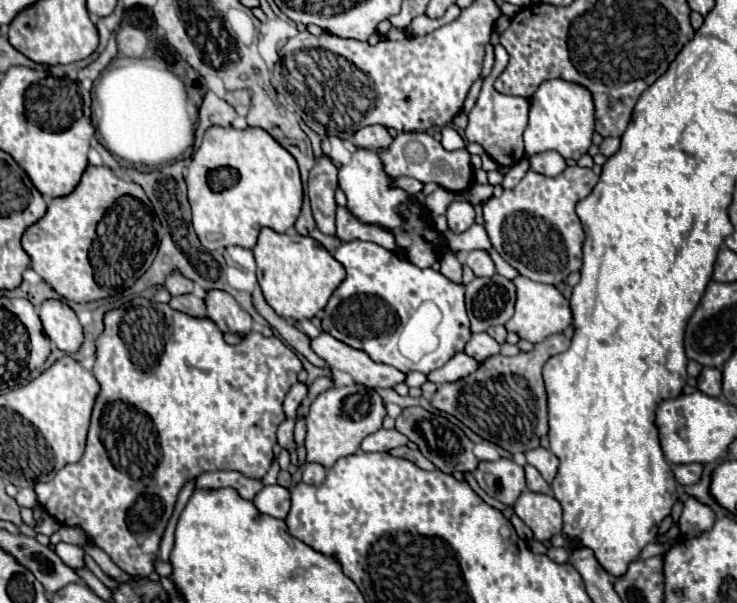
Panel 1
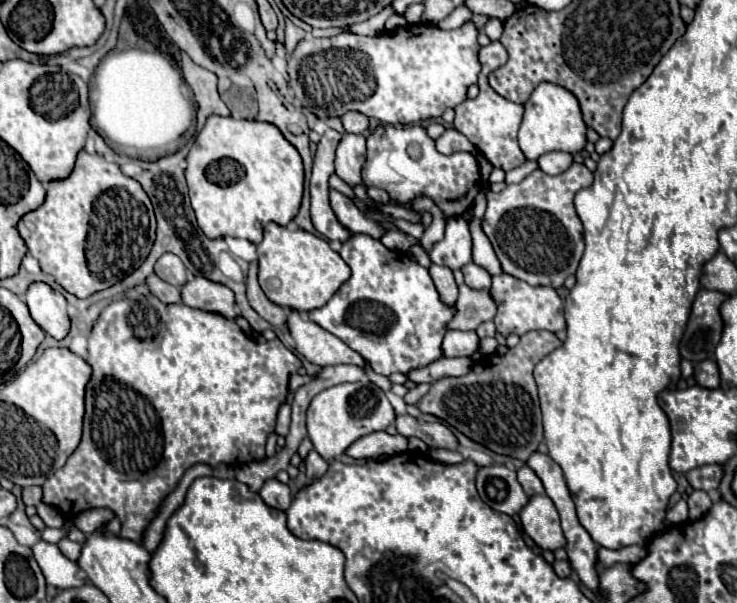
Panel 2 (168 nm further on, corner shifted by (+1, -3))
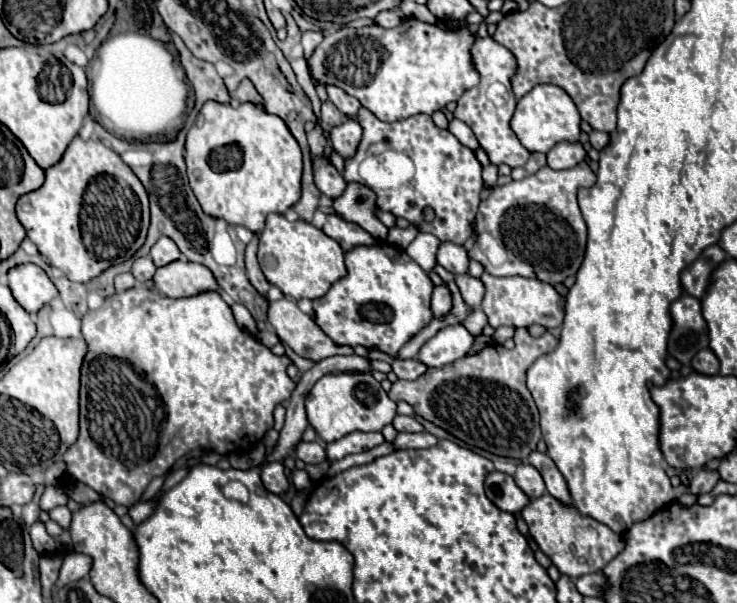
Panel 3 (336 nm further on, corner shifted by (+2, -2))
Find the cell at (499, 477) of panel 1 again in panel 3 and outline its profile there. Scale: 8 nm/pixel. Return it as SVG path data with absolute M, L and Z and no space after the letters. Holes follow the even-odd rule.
M491 472L485 480L485 494L503 510L503 512L519 512L527 506L529 498L515 484L513 476L503 472Z

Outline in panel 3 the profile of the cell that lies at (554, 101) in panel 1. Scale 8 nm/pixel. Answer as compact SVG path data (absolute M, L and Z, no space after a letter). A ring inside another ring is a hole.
M539 84L517 102L517 110L511 118L511 130L529 152L549 152L555 144L563 140L577 142L581 132L579 122L581 116L577 112L577 106L563 88L555 84Z

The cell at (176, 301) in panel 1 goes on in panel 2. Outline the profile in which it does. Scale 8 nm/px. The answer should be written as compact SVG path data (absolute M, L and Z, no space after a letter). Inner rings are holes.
M156 275L148 277L146 285L148 285L148 289L150 289L162 303L166 303L166 305L182 303L182 301L180 301L180 289L178 289L178 287L172 287L172 285L168 285L168 283L164 283L164 281L158 279Z

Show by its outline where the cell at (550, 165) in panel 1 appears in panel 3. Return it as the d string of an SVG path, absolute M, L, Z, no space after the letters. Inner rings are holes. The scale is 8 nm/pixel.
M563 142L551 148L551 152L547 152L547 164L553 170L565 170L565 168L573 168L575 164L583 162L585 156L587 152L581 142L571 142L571 144Z

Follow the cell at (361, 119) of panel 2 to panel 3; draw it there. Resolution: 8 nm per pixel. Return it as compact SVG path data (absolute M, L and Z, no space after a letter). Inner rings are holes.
M327 84L325 90L327 90L327 94L329 94L329 100L331 100L345 116L349 116L349 118L355 118L355 116L357 116L361 104L359 104L359 100L355 100L355 96L347 96L347 92L343 92L343 88L335 88L333 84Z

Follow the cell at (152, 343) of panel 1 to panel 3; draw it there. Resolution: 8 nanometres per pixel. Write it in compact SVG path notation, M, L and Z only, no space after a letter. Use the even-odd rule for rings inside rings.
M133 286L105 298L101 308L83 316L83 338L89 350L81 368L81 434L63 454L67 478L83 482L123 506L133 506L155 476L165 474L177 458L195 448L211 448L221 454L251 450L273 426L275 406L287 402L295 390L295 382L285 372L291 360L275 356L241 330L219 292L169 298Z

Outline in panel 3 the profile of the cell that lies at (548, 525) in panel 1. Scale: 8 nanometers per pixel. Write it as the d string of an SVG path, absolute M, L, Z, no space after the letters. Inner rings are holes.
M547 492L541 498L531 500L521 510L521 516L527 522L529 532L539 544L539 548L551 558L551 562L559 568L559 572L569 578L579 578L583 574L599 572L625 546L623 538L611 532L611 528L599 524L597 520L591 520L591 516L583 516L573 504L569 506L559 504L559 500L555 500Z

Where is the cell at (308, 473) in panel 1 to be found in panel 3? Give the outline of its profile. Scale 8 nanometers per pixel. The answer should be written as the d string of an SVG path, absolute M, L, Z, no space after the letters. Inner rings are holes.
M299 442L295 456L305 464L321 464L325 460L325 448L319 442Z

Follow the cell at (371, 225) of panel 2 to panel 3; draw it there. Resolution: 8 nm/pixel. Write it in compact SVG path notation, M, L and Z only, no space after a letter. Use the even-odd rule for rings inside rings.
M313 156L313 180L315 186L329 198L337 198L345 190L345 180L341 172L325 156Z

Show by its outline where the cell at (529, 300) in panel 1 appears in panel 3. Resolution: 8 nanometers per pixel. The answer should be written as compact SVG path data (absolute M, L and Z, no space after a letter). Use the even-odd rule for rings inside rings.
M483 274L481 282L485 286L485 298L483 298L483 312L487 314L489 326L499 328L499 326L515 326L515 328L527 328L531 324L541 324L547 330L557 328L563 324L563 298L559 292L535 278L523 278L523 276L511 276L511 278L495 278L491 274Z

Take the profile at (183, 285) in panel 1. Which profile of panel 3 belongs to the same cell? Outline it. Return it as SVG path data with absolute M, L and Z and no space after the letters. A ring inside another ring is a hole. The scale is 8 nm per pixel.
M161 236L151 248L151 258L153 258L155 266L165 266L165 264L169 264L173 260L179 260L181 252L179 252L177 244L169 236Z

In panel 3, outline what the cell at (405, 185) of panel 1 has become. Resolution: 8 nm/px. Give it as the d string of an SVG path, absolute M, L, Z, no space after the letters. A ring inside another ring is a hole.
M349 182L343 196L337 196L333 200L333 210L343 220L359 224L373 238L387 238L387 228L377 220L377 196L365 184Z

